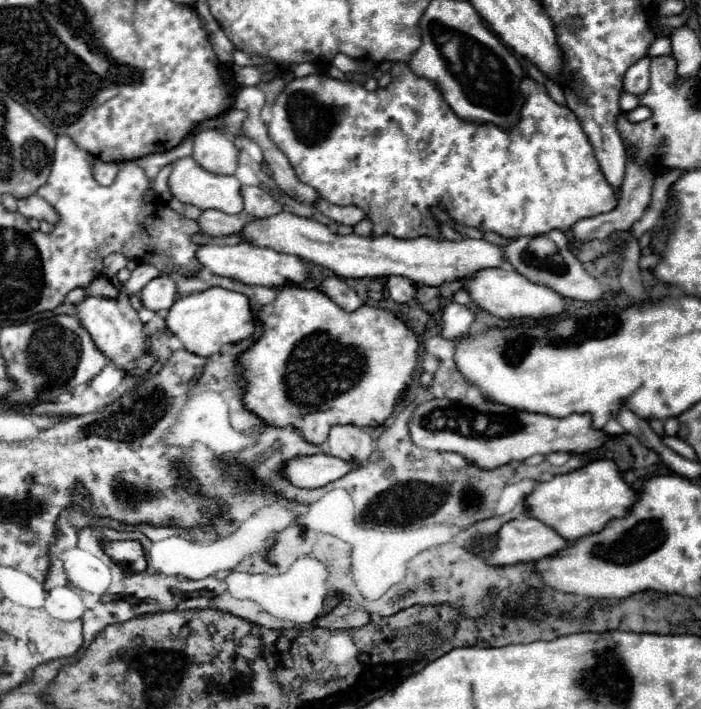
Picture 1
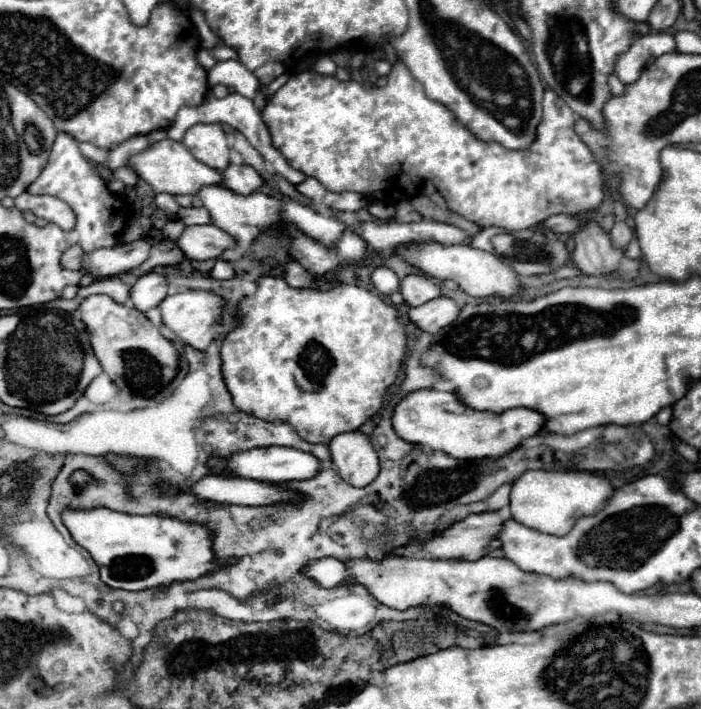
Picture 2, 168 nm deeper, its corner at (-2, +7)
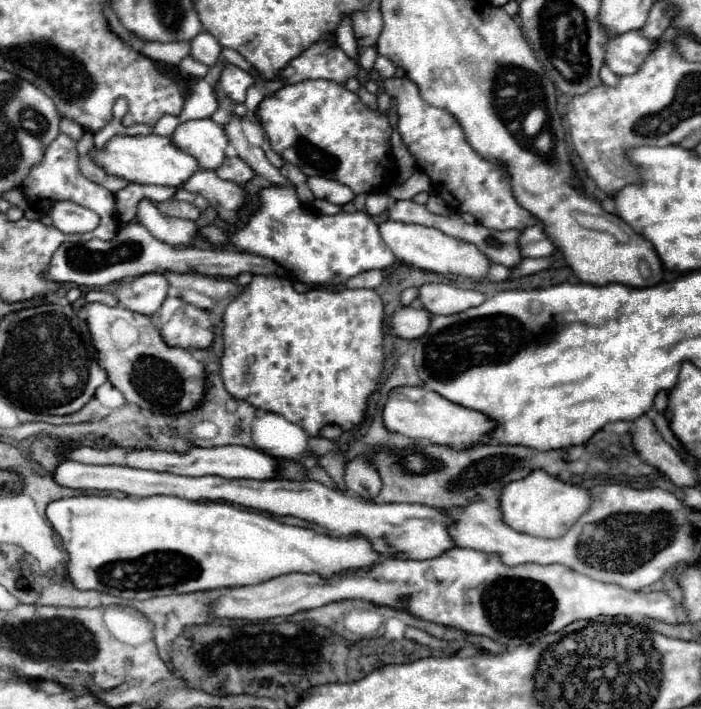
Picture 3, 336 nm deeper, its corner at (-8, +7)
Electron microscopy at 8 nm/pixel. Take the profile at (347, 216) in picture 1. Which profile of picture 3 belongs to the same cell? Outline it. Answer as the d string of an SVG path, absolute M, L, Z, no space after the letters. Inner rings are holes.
M307 177L307 185L317 199L325 199L335 205L345 205L355 199L355 193L347 185L327 177Z

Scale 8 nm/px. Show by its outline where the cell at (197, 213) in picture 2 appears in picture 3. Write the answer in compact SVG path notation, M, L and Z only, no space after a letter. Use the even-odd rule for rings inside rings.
M175 197L173 199L167 199L163 203L159 203L159 209L163 213L167 213L169 217L181 217L181 219L191 219L191 221L197 221L201 211L195 209L191 203L187 201L177 201Z

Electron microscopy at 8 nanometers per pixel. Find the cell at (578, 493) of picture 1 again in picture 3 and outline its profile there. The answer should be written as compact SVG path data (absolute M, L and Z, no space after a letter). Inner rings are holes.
M533 471L523 481L511 481L501 489L499 511L503 523L519 533L533 537L561 537L585 511L591 501L587 501L587 491L579 485L569 485L545 471Z

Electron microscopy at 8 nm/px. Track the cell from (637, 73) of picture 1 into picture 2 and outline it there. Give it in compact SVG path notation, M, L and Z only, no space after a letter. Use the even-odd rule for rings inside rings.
M647 33L643 37L637 37L631 49L617 59L615 75L625 85L629 85L641 77L645 67L671 51L675 51L675 41L669 33Z

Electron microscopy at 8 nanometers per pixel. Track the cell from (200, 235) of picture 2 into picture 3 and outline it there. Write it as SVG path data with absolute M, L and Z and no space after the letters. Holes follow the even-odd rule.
M141 199L137 203L137 223L169 245L189 245L197 235L197 225L193 221L163 215L151 199Z

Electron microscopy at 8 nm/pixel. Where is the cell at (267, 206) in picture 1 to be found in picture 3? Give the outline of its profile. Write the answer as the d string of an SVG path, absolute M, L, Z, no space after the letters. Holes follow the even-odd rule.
M233 157L233 159L225 159L223 165L219 169L215 169L215 173L221 177L221 179L227 179L227 181L233 181L233 183L247 183L255 173L253 169L239 157Z

